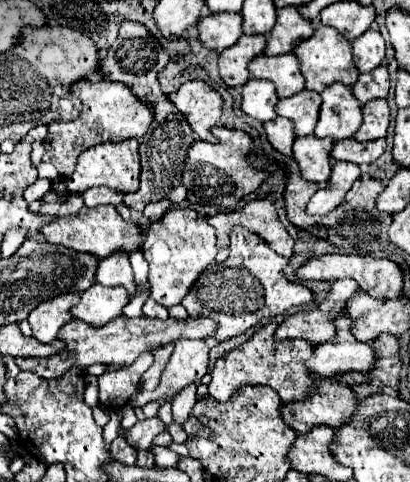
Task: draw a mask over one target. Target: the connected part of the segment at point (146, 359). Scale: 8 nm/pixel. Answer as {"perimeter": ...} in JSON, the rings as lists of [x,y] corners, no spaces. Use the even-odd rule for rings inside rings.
{"perimeter":[[[141,354],[139,360],[127,368],[119,368],[113,372],[105,372],[99,376],[99,402],[109,408],[125,406],[131,396],[139,390],[141,374],[153,364],[153,354]]]}

